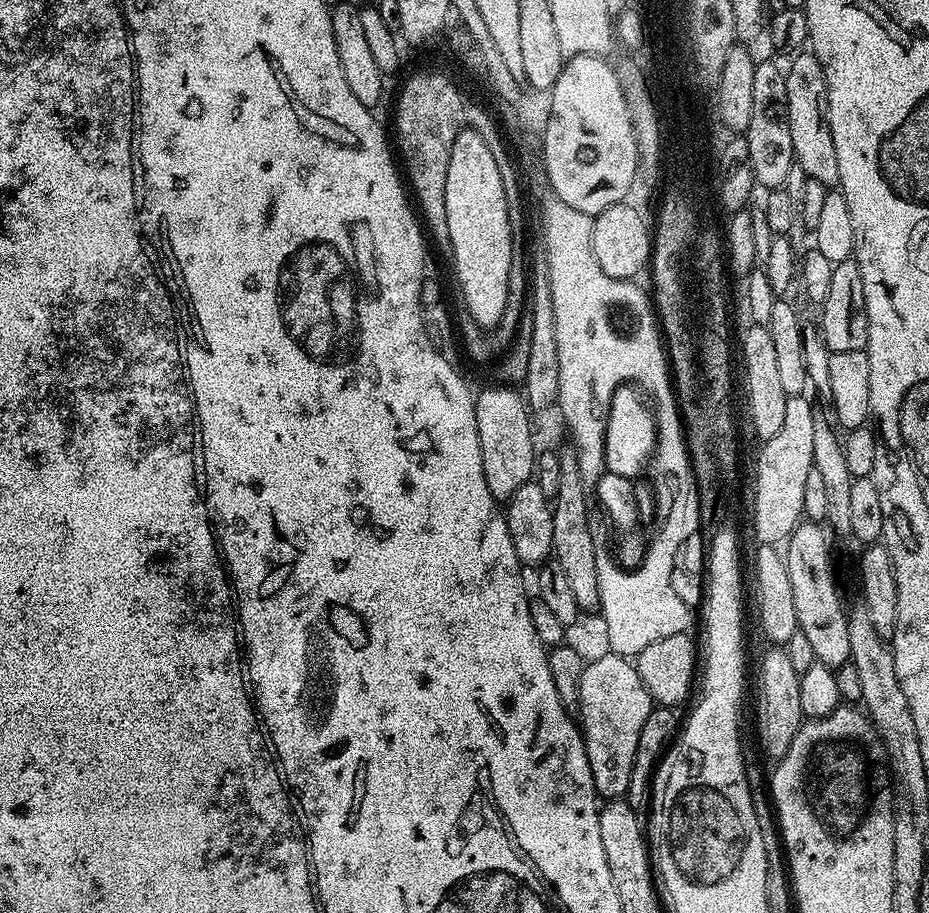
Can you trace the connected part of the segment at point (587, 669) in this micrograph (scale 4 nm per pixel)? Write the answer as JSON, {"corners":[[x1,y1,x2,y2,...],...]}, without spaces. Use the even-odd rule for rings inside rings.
{"corners":[[611,650,605,653,605,656,597,660,589,659,585,663,580,683,578,727,584,738,586,758,590,762,590,774,594,778,597,797,610,801,627,797,634,770,634,754,638,750,638,734,642,734,642,726,653,710,654,701,646,686,642,686,642,678,638,678,636,665,629,657,618,656]]}

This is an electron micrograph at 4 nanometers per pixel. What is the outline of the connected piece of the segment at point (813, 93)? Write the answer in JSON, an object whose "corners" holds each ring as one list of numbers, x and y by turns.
{"corners":[[810,50,801,51,784,72,786,82,786,110,790,126,790,142,794,142,794,164,801,167,807,179,822,182,832,190,840,183,838,174,838,150,834,150,834,138,828,125,828,87,822,62]]}

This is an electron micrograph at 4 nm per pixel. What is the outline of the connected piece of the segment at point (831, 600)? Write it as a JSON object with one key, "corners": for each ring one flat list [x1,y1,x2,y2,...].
{"corners":[[802,522,786,541,786,559,790,587,794,590,797,629,806,634,810,646,814,646,817,661,835,670,849,663,852,655,846,604,840,601,840,590,836,586,836,574,832,570,832,550,828,546,827,535,829,536,829,533,821,525]]}

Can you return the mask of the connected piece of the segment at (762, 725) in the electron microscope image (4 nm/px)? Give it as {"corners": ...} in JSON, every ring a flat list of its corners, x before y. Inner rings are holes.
{"corners":[[772,646,760,660,760,673,756,676,756,732,773,761,780,760,790,750,794,734,798,734,806,717,802,710,800,674,790,663,790,654,783,647]]}

